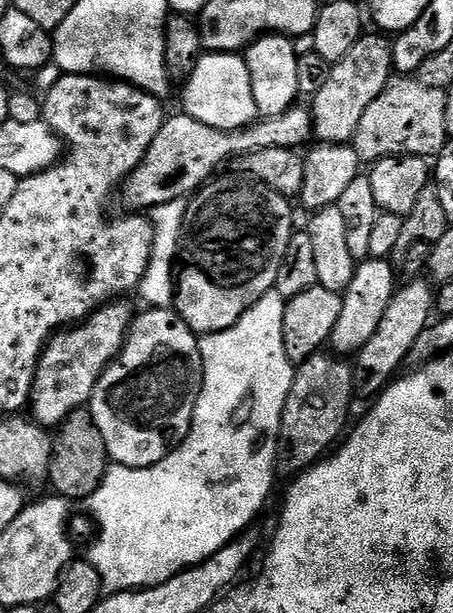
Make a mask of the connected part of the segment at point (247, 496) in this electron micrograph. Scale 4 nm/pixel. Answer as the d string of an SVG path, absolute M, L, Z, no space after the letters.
M269 292L264 294L262 297L256 301L253 306L246 311L239 320L231 326L228 330L221 330L219 334L210 334L199 339L200 344L200 360L204 363L204 380L200 384L200 397L196 400L196 411L194 412L194 416L192 417L192 431L186 435L183 442L180 443L179 446L176 447L175 450L172 450L167 454L164 459L158 464L154 464L153 466L147 466L146 468L130 468L129 466L122 466L119 464L109 465L108 471L104 473L104 479L102 480L102 484L98 489L93 492L92 497L90 499L90 505L92 505L92 514L96 517L96 522L100 525L100 539L96 542L96 547L93 548L92 554L96 557L94 560L94 567L97 573L99 574L99 580L109 591L115 592L118 590L143 590L146 586L157 586L158 584L162 584L166 580L170 580L174 577L178 572L182 572L183 570L189 570L191 566L197 566L198 564L202 564L207 558L213 558L215 554L223 548L223 546L227 546L230 542L235 542L237 538L241 537L245 533L244 530L248 525L251 524L252 521L256 518L256 513L259 512L260 509L264 506L264 501L268 498L268 493L272 490L272 470L274 474L274 467L278 462L278 439L280 437L280 421L282 420L282 416L284 415L284 405L286 404L286 400L288 399L288 394L292 390L292 381L296 378L296 370L294 369L294 364L288 357L286 356L286 348L284 347L284 307L286 305L286 299L282 296L278 296L275 292Z

